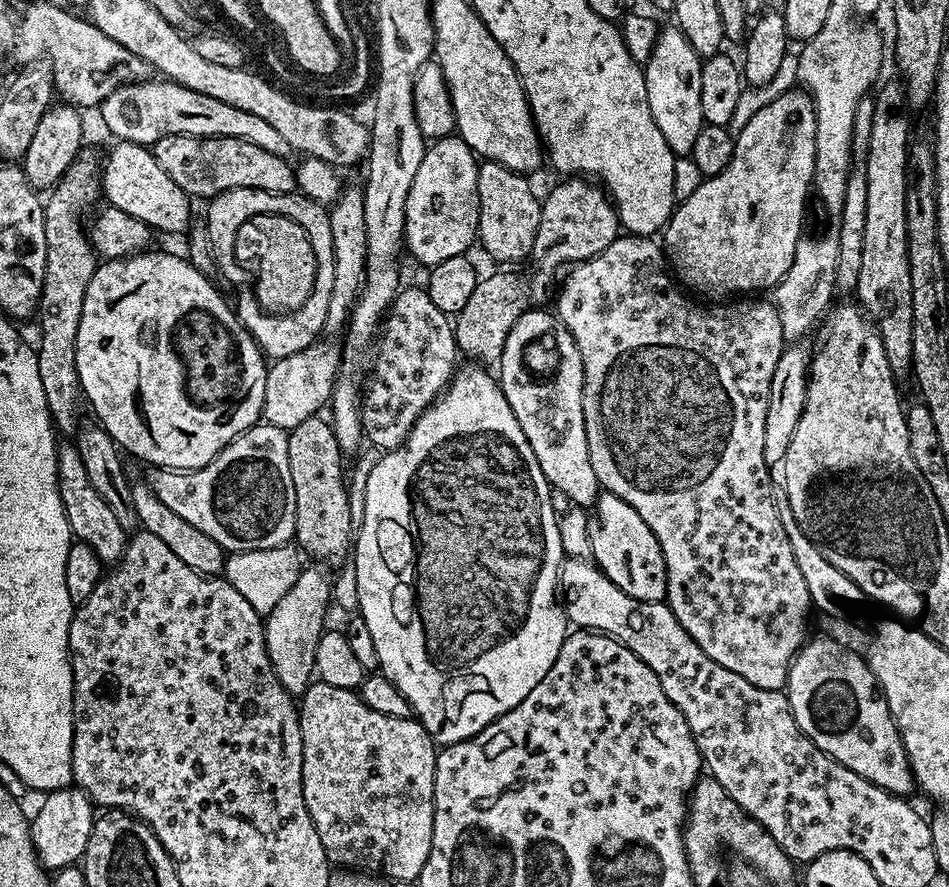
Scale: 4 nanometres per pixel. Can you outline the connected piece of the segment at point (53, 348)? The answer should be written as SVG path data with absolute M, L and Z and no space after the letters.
M89 146L81 147L80 155L77 156L76 160L70 167L66 170L66 174L56 183L56 185L51 189L50 195L52 197L47 197L46 203L44 204L44 225L46 226L46 274L44 275L44 281L42 282L42 294L40 295L40 306L38 309L40 316L40 344L36 348L36 357L38 358L38 374L42 377L42 390L46 393L46 406L48 407L48 412L52 416L52 423L54 425L55 431L59 433L61 437L72 438L77 435L80 430L80 425L82 423L82 417L80 417L80 400L82 404L82 393L80 391L80 379L78 378L78 370L76 369L76 339L78 338L78 322L84 317L84 311L82 310L82 302L86 302L86 286L90 286L90 278L94 278L98 267L98 257L95 248L92 247L92 241L90 239L89 233L86 231L86 224L83 224L80 219L84 216L84 211L91 206L92 203L101 195L101 165L102 160L98 155L96 157L96 152Z

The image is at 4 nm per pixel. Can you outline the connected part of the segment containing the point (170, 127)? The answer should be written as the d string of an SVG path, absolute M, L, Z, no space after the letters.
M149 78L136 84L124 84L99 104L99 112L117 141L151 146L167 136L233 136L275 156L287 157L290 152L286 138L282 138L270 122L258 118L258 114L238 110L238 106L230 106L230 102L218 102L218 98L210 98L210 94L190 90L167 78Z

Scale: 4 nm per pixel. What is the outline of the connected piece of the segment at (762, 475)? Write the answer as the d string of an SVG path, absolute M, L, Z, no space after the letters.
M620 234L606 250L602 250L596 257L571 265L566 273L568 277L564 280L564 289L561 287L554 296L554 312L573 336L582 358L582 370L585 371L586 442L589 444L590 463L597 475L597 482L603 491L613 492L615 496L622 498L622 502L634 506L642 522L646 522L654 538L658 538L658 546L662 546L662 558L666 562L666 603L674 618L678 618L682 630L686 630L686 634L690 634L690 638L694 638L694 642L698 642L698 646L702 646L705 654L714 658L718 666L726 666L726 670L742 674L746 682L754 682L754 686L762 690L783 689L788 683L788 667L806 643L804 631L808 628L808 611L813 611L814 605L810 590L806 590L806 578L802 578L802 570L798 570L794 562L790 538L786 538L786 530L782 530L782 522L774 506L772 479L764 453L770 382L774 378L774 366L778 366L778 358L786 347L775 303L768 301L767 304L760 300L764 298L740 298L737 299L740 300L737 304L712 302L707 308L704 304L687 300L683 296L685 293L666 271L666 256L661 245L650 236Z

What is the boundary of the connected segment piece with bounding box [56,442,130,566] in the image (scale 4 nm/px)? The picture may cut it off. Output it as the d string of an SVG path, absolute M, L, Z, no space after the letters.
M64 442L56 449L56 465L58 466L58 494L62 498L64 513L73 537L79 543L90 546L99 558L101 565L115 565L124 556L130 539L129 533L114 518L114 510L106 506L102 494L94 488L86 474L86 465L82 462L82 454L78 454L75 443Z

